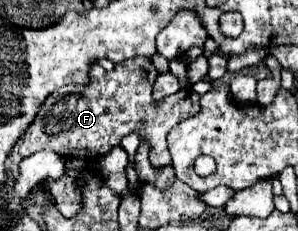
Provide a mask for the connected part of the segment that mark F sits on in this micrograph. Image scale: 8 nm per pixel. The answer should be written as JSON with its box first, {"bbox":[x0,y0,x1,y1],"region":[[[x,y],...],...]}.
{"bbox":[17,58,201,164],"region":[[[149,58],[125,60],[121,64],[115,64],[111,72],[107,72],[99,64],[93,64],[89,72],[91,82],[87,86],[63,86],[43,102],[33,124],[17,142],[19,154],[31,156],[37,150],[53,150],[63,158],[83,156],[89,160],[97,160],[113,146],[117,146],[125,134],[139,130],[139,134],[151,144],[151,164],[169,164],[171,156],[167,150],[167,132],[181,120],[191,118],[199,112],[201,96],[193,90],[179,90],[163,102],[155,102],[151,98],[155,76],[157,70],[153,68]]]}

